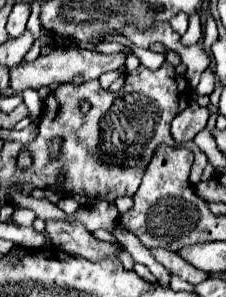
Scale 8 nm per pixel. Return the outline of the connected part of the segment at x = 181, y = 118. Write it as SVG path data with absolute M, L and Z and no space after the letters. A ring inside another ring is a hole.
M190 102L188 108L172 120L172 138L176 140L176 144L192 140L206 126L209 117L209 110L200 108L196 102Z

